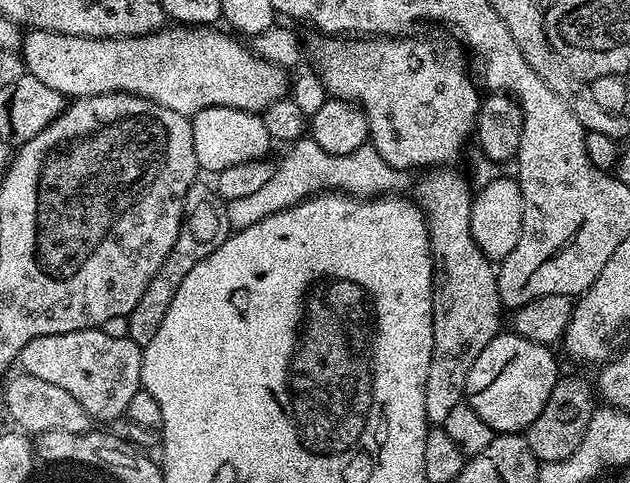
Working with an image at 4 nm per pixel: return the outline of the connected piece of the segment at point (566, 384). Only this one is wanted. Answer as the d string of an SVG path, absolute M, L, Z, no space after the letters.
M561 374L550 393L550 401L542 405L542 413L534 417L526 432L534 457L541 463L566 461L566 457L570 457L570 453L574 453L574 449L578 449L582 442L582 437L586 434L586 425L590 425L590 417L597 406L598 395L589 380L587 383L580 375Z

